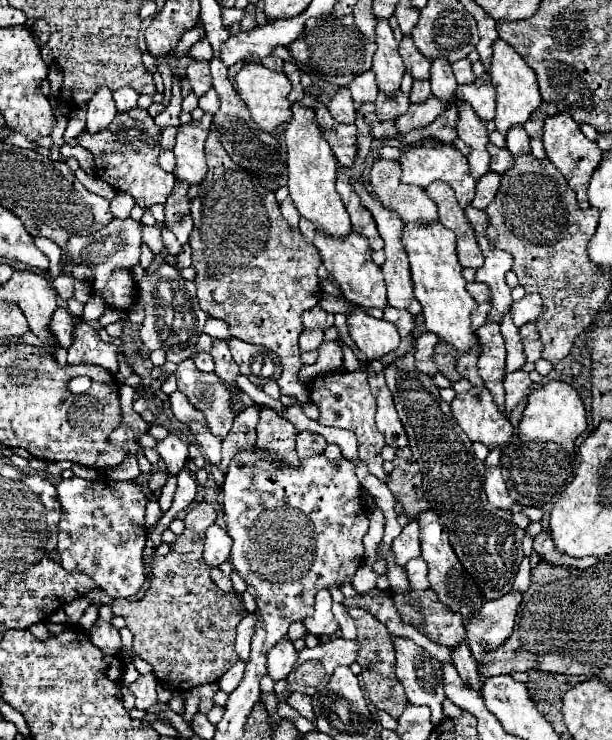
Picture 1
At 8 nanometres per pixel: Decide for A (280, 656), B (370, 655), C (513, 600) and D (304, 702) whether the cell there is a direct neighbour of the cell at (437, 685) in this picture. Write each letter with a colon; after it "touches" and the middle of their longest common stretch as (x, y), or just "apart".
A: apart
B: touches (395, 672)
C: apart
D: apart

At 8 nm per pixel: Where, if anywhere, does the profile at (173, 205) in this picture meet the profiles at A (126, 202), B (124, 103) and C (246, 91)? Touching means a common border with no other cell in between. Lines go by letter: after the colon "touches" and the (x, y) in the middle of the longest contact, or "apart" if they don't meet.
A: apart
B: apart
C: apart

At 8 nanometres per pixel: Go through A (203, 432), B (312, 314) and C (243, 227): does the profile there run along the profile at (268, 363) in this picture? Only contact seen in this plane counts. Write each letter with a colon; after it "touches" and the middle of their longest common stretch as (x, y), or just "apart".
A: apart
B: apart
C: touches (265, 348)

